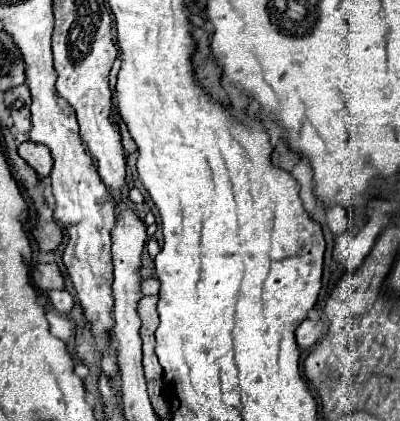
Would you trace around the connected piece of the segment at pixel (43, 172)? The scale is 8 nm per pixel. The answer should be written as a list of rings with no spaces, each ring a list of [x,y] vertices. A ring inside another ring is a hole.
[[[22,142],[18,146],[18,154],[38,172],[40,178],[48,176],[52,170],[52,156],[48,146],[36,144],[36,142]]]

